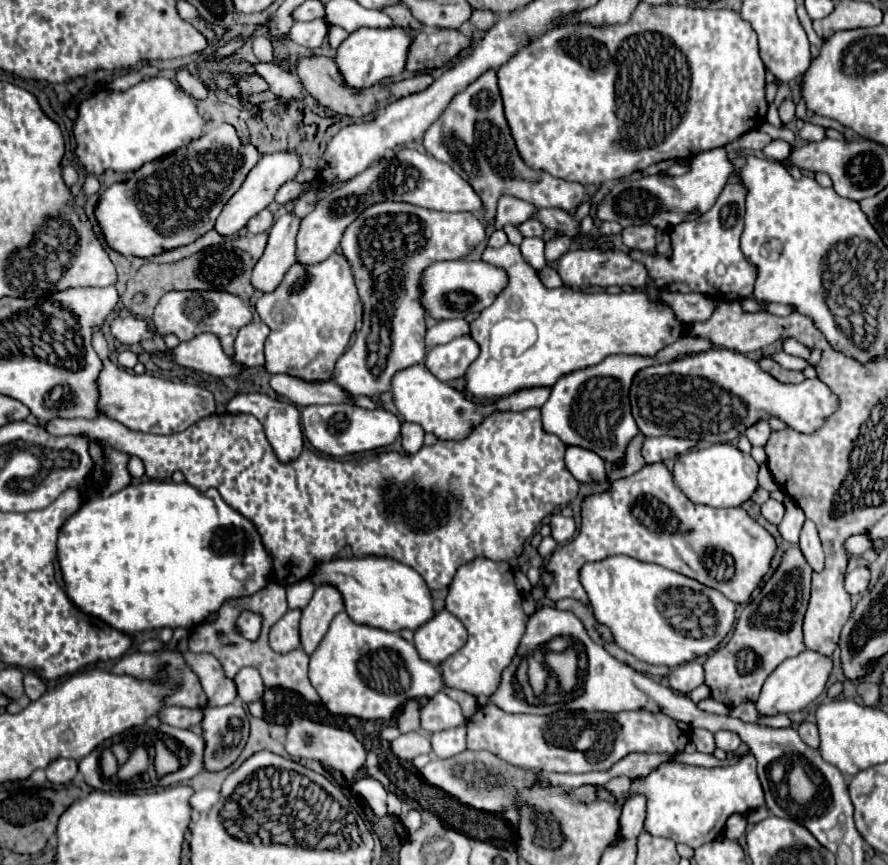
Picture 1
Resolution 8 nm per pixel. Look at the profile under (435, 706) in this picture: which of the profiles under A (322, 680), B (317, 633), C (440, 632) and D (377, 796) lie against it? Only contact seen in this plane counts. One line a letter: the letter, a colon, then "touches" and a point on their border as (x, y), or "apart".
A: touches (434, 694)
B: apart
C: apart
D: apart

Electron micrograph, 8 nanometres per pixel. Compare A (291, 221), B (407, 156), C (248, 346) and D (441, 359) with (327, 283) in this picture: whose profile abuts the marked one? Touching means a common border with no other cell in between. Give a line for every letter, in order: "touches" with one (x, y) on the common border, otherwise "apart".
A: touches (282, 279)
B: touches (318, 262)
C: touches (265, 340)
D: apart

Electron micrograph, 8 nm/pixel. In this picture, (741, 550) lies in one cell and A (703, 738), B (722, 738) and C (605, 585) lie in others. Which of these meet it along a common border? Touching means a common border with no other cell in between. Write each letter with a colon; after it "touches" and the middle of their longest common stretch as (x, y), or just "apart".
A: apart
B: apart
C: touches (652, 563)

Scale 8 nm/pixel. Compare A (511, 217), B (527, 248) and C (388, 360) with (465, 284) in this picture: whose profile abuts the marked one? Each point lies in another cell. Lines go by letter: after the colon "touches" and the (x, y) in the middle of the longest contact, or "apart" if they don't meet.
A: apart
B: apart
C: touches (419, 281)

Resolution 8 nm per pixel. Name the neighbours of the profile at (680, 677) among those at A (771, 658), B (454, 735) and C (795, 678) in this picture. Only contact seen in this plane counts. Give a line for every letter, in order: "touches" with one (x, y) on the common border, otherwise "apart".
A: touches (704, 672)
B: apart
C: apart

